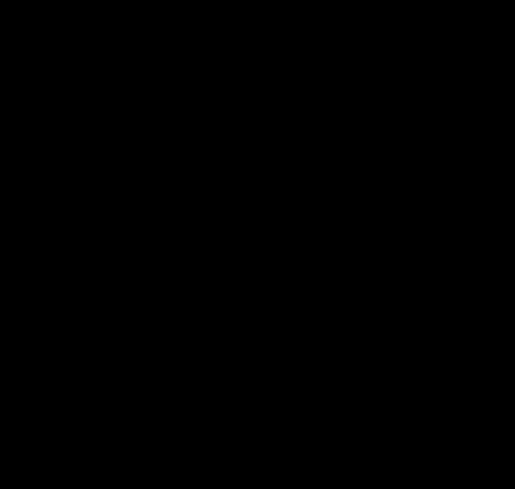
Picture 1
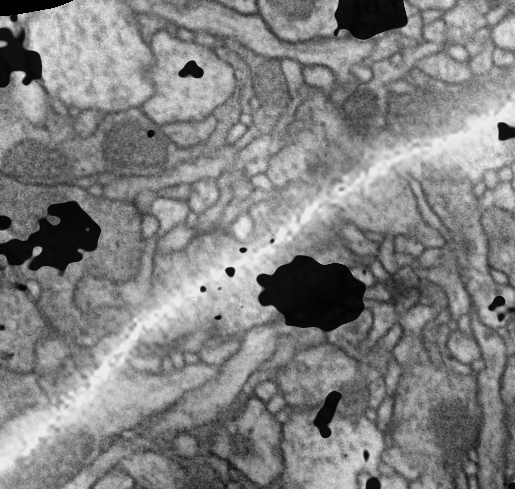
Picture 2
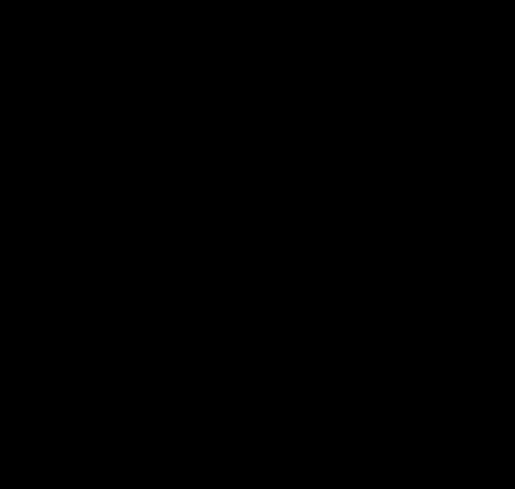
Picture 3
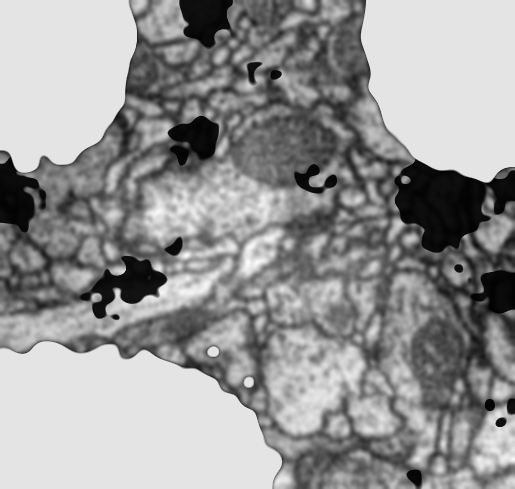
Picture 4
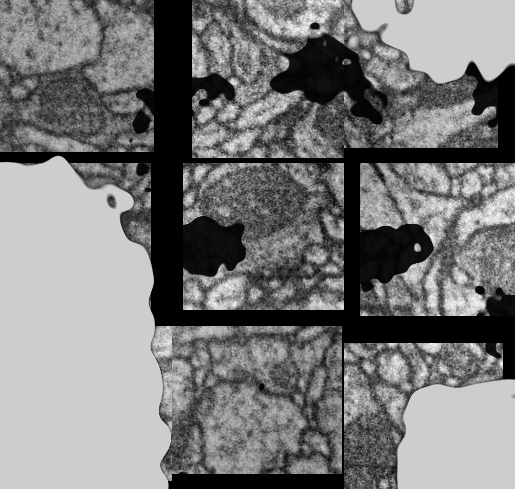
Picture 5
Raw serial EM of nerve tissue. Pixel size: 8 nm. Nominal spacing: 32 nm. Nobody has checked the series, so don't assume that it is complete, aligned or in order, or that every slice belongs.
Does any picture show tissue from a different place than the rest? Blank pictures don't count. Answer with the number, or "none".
none

